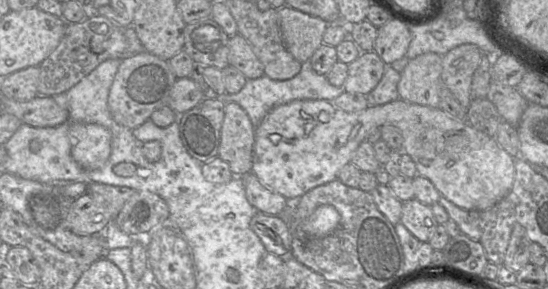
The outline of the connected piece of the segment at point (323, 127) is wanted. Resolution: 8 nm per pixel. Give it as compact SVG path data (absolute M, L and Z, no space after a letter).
M400 98L383 105L369 105L366 109L358 112L346 112L337 107L333 101L316 99L294 100L292 102L276 106L264 117L261 123L256 127L254 155L251 172L260 180L262 184L264 184L270 190L284 196L291 203L295 202L301 196L303 196L308 191L314 189L315 187L324 185L335 179L338 179L337 177L340 170L345 165L351 162L355 151L357 150L361 142L366 140L367 135L370 133L370 131L372 131L374 128L381 128L384 125L393 125L402 134L402 152L408 154L413 159L416 165L417 175L428 178L438 190L440 196L445 197L456 206L465 210L487 210L499 203L511 191L515 179L514 158L498 144L494 137L490 137L484 132L475 129L466 121L460 121L451 117L440 108L432 108L425 105L413 104Z

